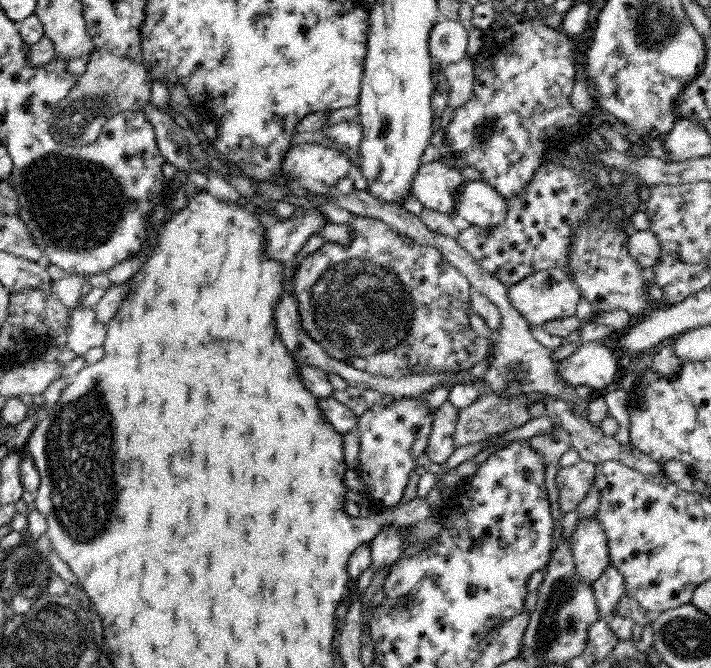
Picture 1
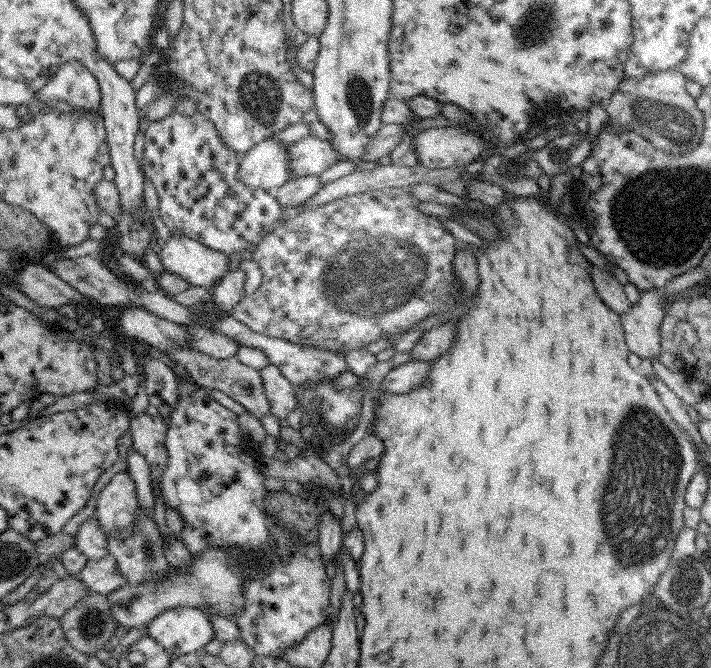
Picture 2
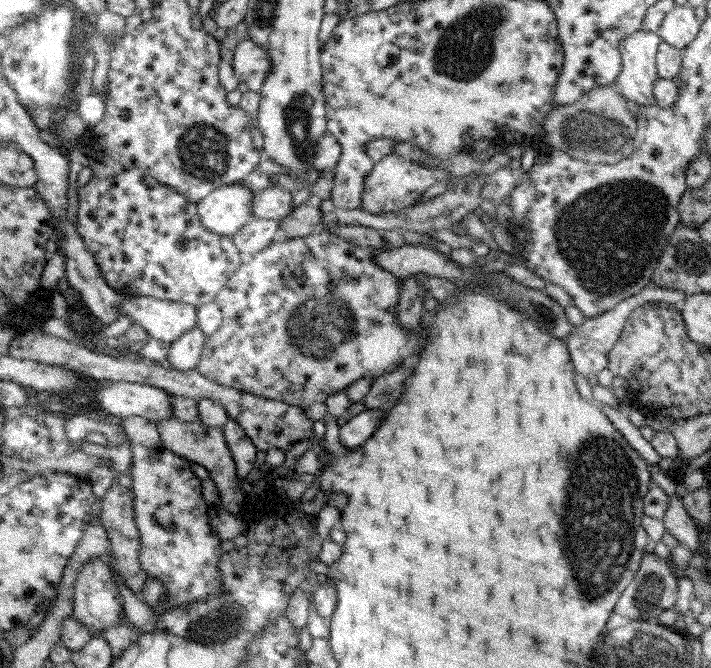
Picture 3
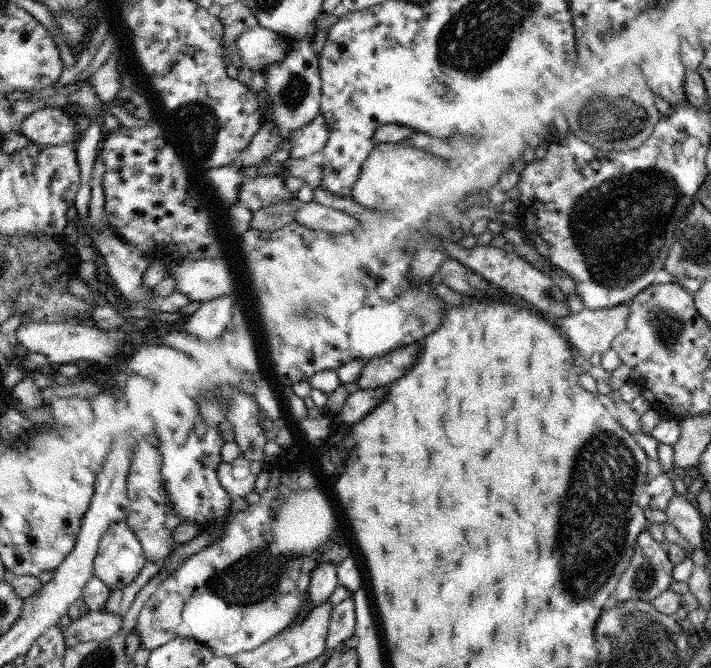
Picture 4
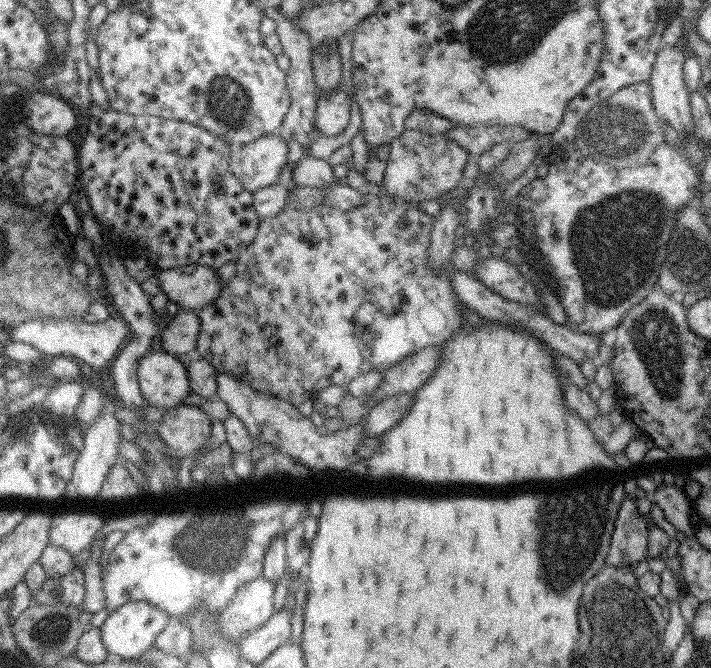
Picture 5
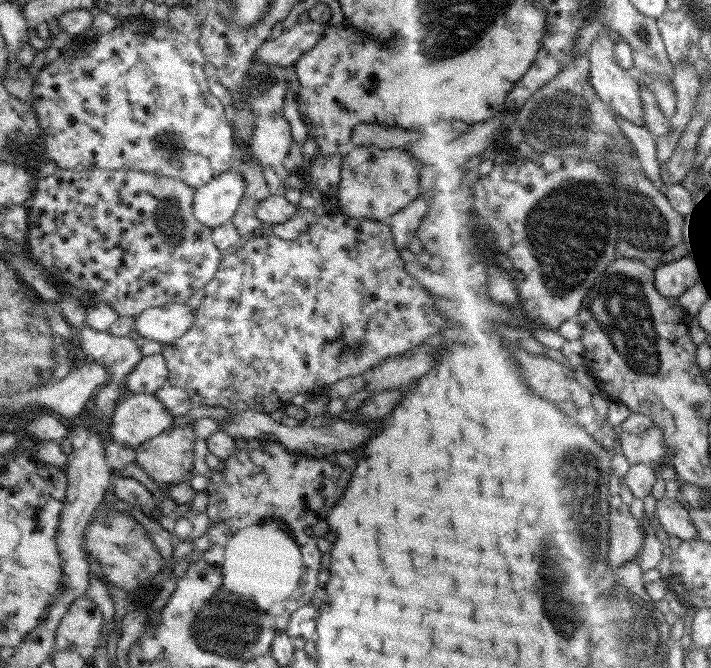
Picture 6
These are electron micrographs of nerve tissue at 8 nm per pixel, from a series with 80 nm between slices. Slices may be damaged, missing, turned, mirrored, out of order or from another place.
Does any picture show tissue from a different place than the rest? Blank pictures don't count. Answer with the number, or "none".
none

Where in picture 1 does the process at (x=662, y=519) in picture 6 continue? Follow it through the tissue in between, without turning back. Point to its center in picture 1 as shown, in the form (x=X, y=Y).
(x=11, y=491)

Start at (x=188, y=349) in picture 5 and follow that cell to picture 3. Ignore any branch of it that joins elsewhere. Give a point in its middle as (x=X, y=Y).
(x=185, y=353)

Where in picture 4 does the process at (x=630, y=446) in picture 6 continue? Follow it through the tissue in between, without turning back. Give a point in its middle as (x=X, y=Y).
(x=696, y=433)

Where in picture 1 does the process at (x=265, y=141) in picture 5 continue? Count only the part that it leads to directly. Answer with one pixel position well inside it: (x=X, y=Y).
(x=475, y=204)

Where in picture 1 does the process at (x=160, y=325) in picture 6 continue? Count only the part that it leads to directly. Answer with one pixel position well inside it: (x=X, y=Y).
(x=548, y=294)

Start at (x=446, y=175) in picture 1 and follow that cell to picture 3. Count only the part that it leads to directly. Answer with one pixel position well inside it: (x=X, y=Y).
(x=273, y=203)

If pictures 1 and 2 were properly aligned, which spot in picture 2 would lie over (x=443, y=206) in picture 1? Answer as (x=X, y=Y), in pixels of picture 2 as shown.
(x=291, y=178)

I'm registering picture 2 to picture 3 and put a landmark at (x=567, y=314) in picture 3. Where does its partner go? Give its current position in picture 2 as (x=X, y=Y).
(x=617, y=288)

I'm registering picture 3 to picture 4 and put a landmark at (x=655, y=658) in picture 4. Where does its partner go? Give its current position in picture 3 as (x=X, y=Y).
(x=665, y=667)

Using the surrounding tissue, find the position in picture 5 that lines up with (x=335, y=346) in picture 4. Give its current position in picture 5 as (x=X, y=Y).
(x=347, y=356)

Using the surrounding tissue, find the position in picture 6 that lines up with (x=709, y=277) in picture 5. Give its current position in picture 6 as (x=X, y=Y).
(x=666, y=244)

